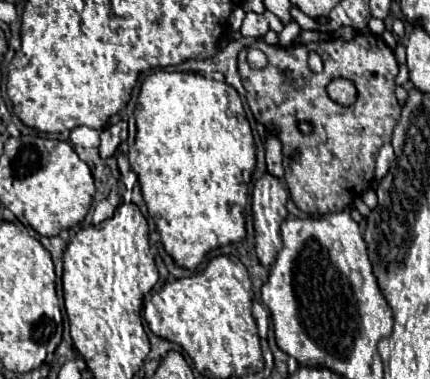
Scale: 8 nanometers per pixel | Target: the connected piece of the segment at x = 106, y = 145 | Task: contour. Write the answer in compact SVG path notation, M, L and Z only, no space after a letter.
M119 122L113 124L113 127L109 127L109 129L105 129L105 131L101 131L101 145L99 145L99 153L103 155L103 157L111 157L113 153L115 153L115 149L117 149L117 145L119 145L119 125L124 122Z

